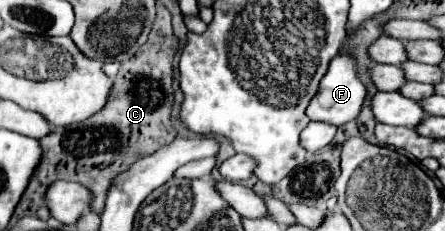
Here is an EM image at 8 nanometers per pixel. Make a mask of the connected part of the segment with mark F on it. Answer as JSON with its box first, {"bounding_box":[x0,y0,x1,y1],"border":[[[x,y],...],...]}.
{"bounding_box":[305,49,365,127],"border":[[[345,49],[339,51],[337,57],[333,57],[325,77],[321,79],[321,85],[319,85],[319,91],[317,95],[309,101],[305,113],[311,121],[323,121],[323,123],[329,123],[329,125],[335,125],[335,127],[341,127],[345,123],[349,123],[351,119],[355,119],[359,115],[359,109],[365,101],[365,85],[357,79],[357,73],[355,73],[355,61],[349,57],[349,53]]]}

